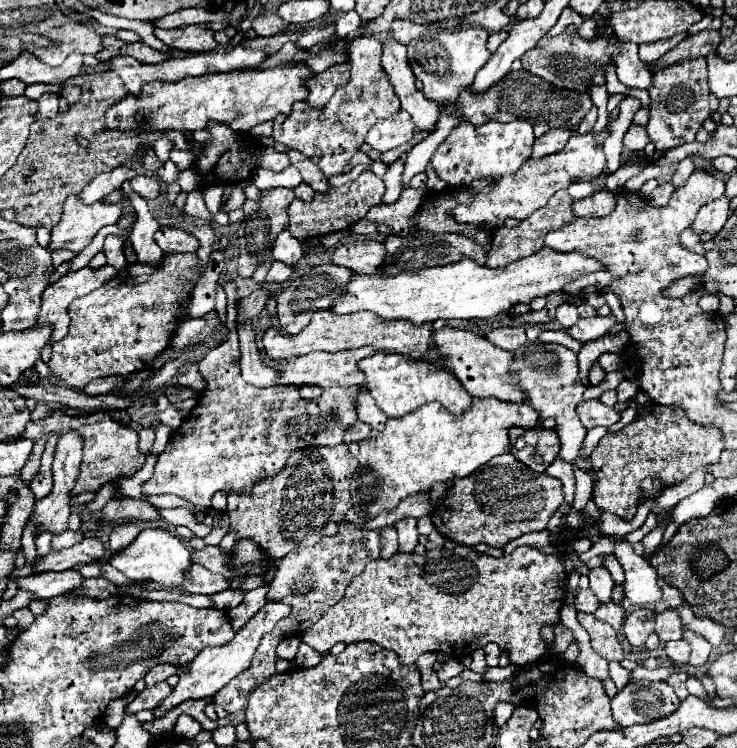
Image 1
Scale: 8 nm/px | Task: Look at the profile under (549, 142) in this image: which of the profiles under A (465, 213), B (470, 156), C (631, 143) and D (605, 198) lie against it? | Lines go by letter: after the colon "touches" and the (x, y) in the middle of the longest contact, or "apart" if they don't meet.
A: touches (553, 152)
B: touches (531, 148)
C: apart
D: apart

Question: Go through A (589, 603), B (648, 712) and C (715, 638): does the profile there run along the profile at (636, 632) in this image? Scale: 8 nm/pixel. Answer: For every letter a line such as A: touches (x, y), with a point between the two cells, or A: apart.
A: apart
B: apart
C: apart

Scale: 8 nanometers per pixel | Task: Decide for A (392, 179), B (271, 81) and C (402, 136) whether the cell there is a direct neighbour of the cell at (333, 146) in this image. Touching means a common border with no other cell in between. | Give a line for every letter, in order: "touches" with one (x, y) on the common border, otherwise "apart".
A: apart
B: touches (290, 109)
C: touches (377, 122)

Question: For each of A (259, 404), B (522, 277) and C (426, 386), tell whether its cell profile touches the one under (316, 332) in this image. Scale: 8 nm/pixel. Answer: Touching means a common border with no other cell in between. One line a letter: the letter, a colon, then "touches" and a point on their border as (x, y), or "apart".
A: apart
B: touches (379, 316)
C: touches (399, 354)

